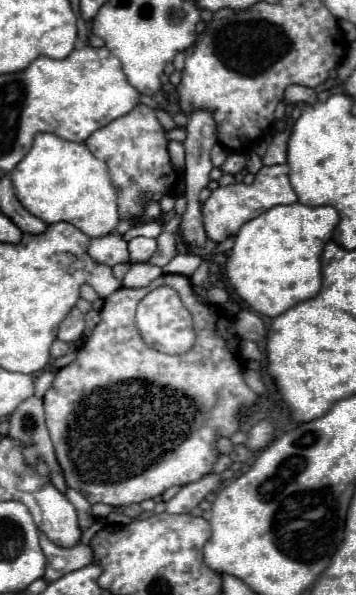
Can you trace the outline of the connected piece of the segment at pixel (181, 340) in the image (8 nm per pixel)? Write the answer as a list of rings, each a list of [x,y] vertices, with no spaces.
[[[168,286],[152,290],[138,304],[136,324],[138,324],[138,330],[140,330],[142,338],[146,340],[146,344],[152,346],[154,350],[160,350],[166,354],[182,354],[182,352],[190,350],[190,346],[194,344],[194,330],[192,330],[190,312],[184,308],[178,294]]]

